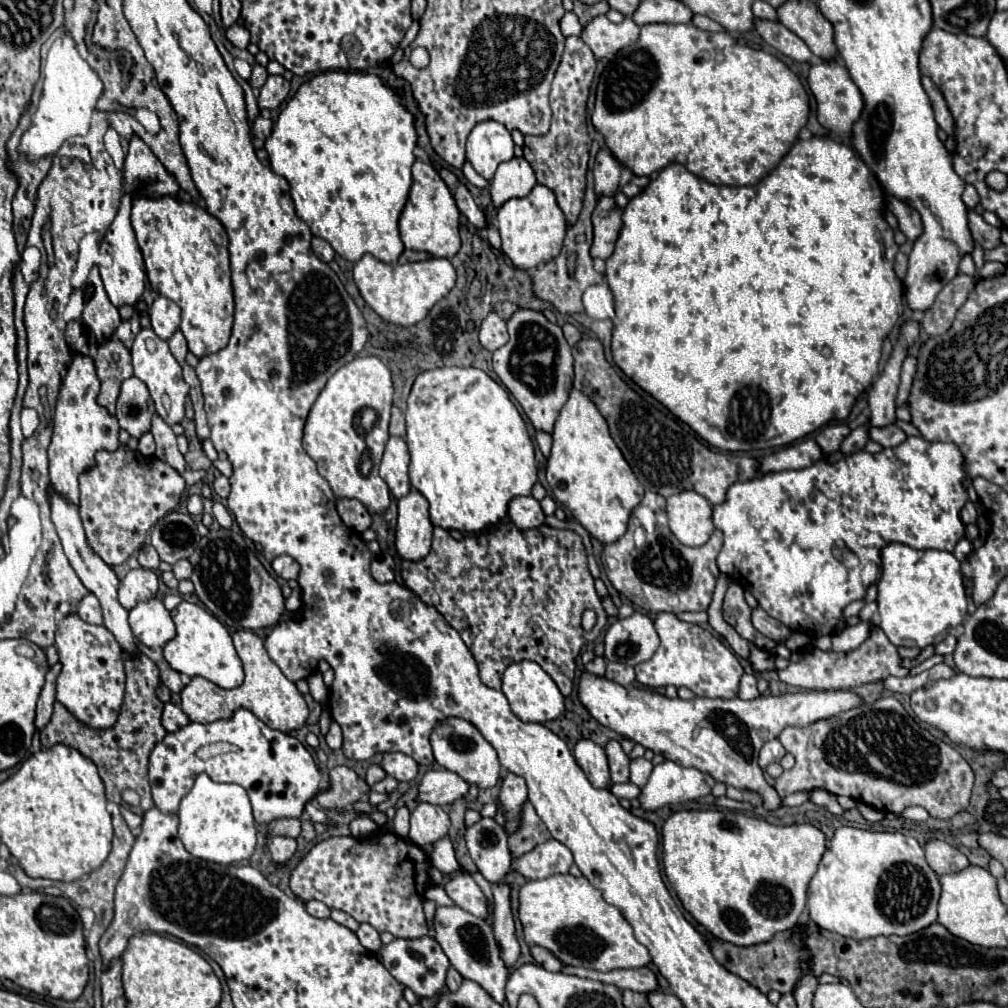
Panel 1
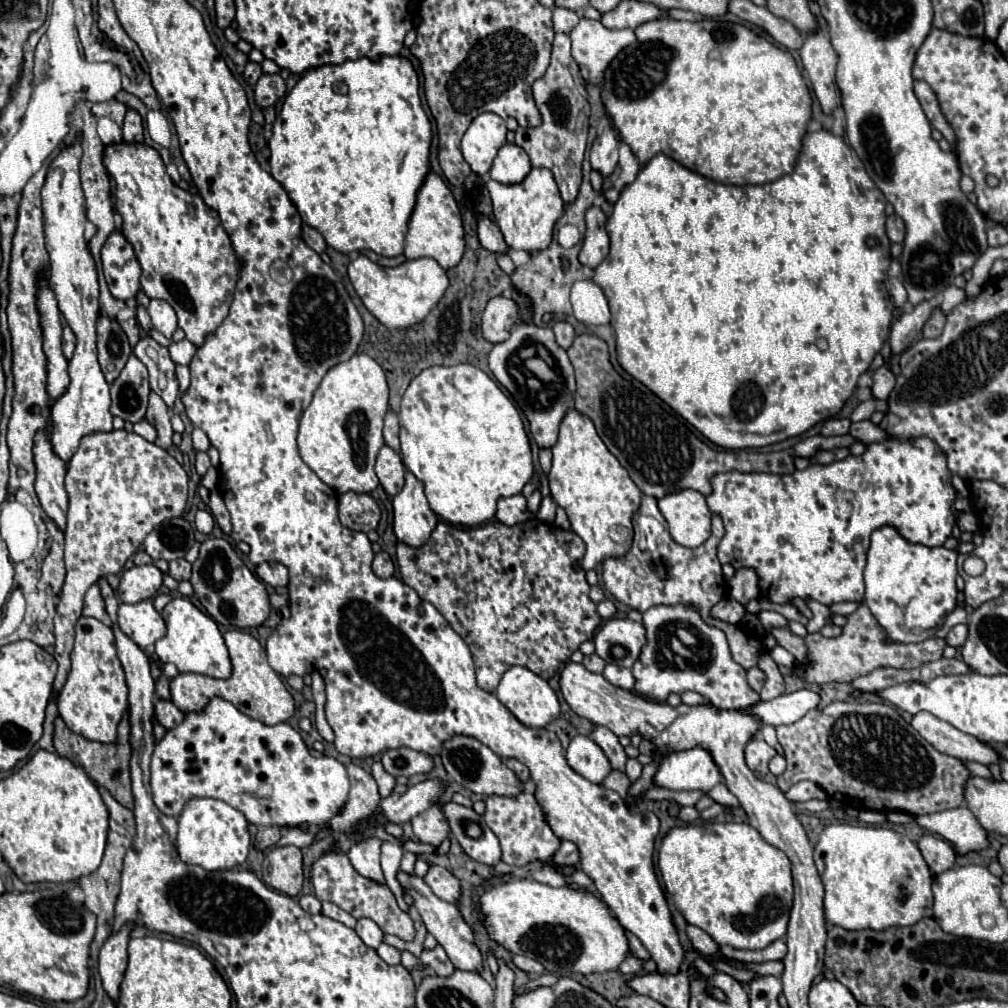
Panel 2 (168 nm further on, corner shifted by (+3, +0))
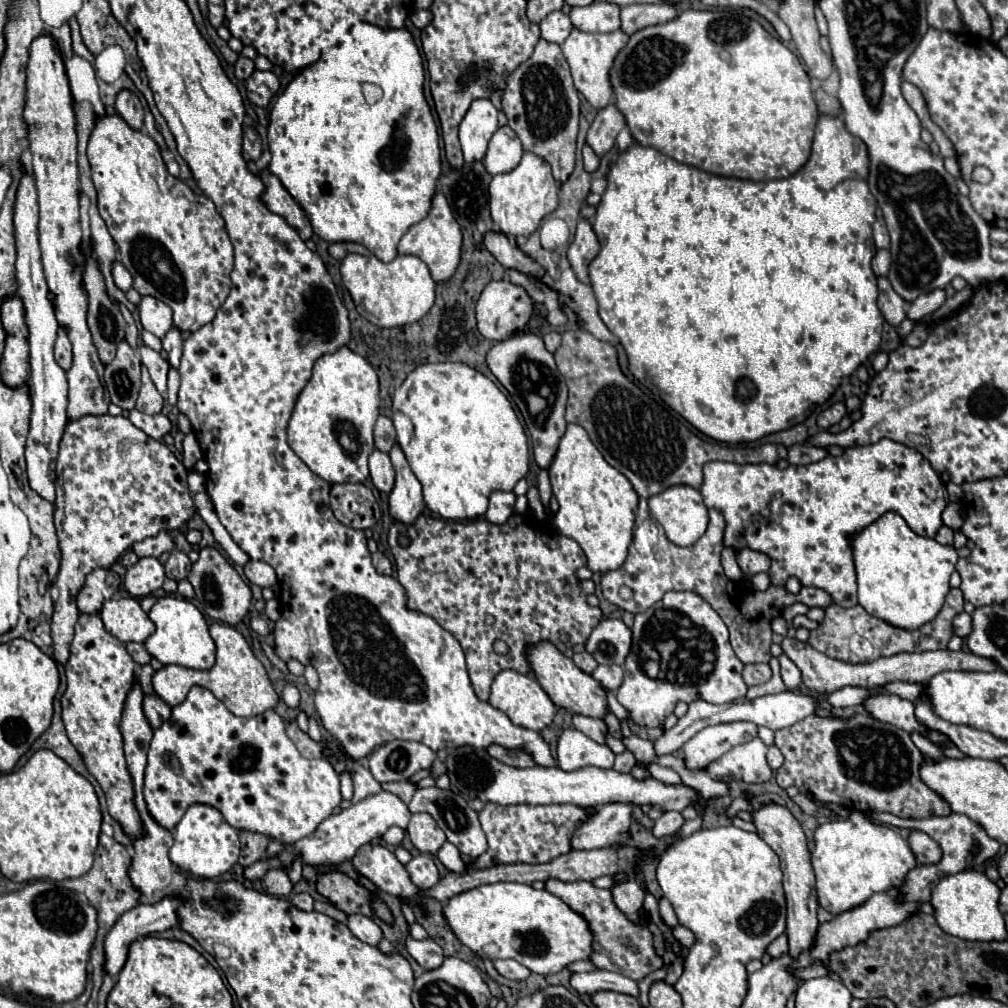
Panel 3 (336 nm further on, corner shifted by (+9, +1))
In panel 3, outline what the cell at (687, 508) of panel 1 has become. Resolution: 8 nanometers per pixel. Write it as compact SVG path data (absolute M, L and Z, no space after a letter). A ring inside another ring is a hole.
M672 486L648 500L648 510L652 518L664 528L670 542L676 546L692 546L700 540L708 526L708 508L702 502L702 496L696 488L690 486Z

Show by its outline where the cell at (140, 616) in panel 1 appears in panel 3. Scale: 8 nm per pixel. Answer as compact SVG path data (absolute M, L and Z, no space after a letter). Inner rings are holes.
M120 598L120 600L106 600L100 612L100 618L110 634L114 634L120 642L144 642L156 626L148 618L148 614L140 608L136 598Z

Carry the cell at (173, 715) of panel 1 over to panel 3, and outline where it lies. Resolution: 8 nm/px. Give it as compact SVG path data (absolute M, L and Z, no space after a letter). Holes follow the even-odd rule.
M156 694L144 696L142 706L144 706L144 714L152 728L160 728L160 724L164 724L172 716L172 708L164 700L160 700L160 696Z

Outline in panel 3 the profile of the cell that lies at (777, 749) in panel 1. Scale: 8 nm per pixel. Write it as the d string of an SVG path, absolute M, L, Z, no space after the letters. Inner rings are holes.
M754 738L746 744L734 746L720 760L710 764L706 770L712 778L720 778L724 782L742 780L742 782L768 782L772 776L770 766L766 764L768 746L760 738Z

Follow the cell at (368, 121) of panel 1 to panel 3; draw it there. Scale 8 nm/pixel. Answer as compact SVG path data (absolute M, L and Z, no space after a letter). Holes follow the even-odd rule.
M358 24L354 38L350 44L336 44L326 50L322 50L322 56L318 62L306 66L290 84L288 88L278 96L272 112L269 114L268 124L268 148L272 154L272 160L268 164L268 172L274 174L282 186L290 192L290 196L302 206L306 218L312 224L314 234L318 234L326 242L356 242L366 246L376 258L382 262L394 260L396 246L400 238L408 232L408 228L416 222L420 222L428 210L430 200L436 192L436 180L440 176L440 146L438 146L438 132L434 118L430 114L430 106L424 100L424 66L422 56L412 40L412 36L402 30L380 30L372 24Z

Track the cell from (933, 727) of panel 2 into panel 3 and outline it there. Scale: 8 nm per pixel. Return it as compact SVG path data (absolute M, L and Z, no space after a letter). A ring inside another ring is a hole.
M878 694L872 696L864 702L866 710L880 722L888 722L894 724L906 732L918 732L922 736L926 736L930 742L934 744L942 744L942 746L954 746L948 736L944 736L942 732L936 732L932 728L924 728L924 724L920 724L920 720L916 720L914 716L914 704L908 700L902 700L898 696L886 696L886 694Z

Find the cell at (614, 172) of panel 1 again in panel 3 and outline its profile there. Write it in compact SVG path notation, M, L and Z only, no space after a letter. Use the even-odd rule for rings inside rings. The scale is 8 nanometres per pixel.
M608 104L596 114L594 122L590 124L586 144L596 152L596 156L604 156L606 152L612 150L614 140L624 126L626 126L624 116L616 110L614 104Z

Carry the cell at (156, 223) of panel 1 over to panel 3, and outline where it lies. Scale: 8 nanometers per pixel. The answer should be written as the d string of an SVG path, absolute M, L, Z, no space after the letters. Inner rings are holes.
M106 114L96 120L88 142L88 160L98 192L100 216L118 244L118 258L132 274L134 288L140 296L152 296L168 304L178 330L196 332L212 322L216 310L230 294L230 272L234 268L232 244L214 202L206 196L196 196L180 178L170 176L156 142L148 134L132 130L118 114Z

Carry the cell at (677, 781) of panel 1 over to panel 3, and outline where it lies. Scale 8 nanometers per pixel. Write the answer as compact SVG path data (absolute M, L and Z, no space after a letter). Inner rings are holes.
M730 722L730 724L716 724L700 730L692 736L684 748L682 758L688 770L706 770L716 758L724 756L736 744L750 742L756 738L756 724L752 722Z

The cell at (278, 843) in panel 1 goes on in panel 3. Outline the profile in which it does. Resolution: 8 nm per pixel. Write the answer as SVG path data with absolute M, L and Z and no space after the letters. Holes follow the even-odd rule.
M270 868L262 878L262 888L272 896L288 896L294 890L294 884L290 882L286 868Z

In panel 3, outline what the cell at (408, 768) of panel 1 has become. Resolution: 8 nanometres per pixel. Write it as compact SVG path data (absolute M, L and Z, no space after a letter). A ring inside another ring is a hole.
M392 740L370 754L370 772L378 782L408 780L412 774L426 770L436 760L426 744L410 740Z

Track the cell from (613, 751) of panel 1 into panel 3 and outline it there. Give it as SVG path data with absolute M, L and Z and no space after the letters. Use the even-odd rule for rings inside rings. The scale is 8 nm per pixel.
M574 716L572 718L572 724L576 730L584 732L588 738L592 738L594 742L598 744L604 744L606 740L606 734L608 734L608 728L604 724L604 720L596 720L596 718L588 718L588 716Z

